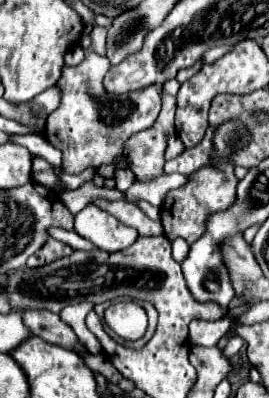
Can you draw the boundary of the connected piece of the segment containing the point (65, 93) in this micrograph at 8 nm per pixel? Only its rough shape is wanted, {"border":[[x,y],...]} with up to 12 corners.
{"border":[[88,51],[62,67],[46,139],[78,175],[160,113],[156,85],[104,93]]}

